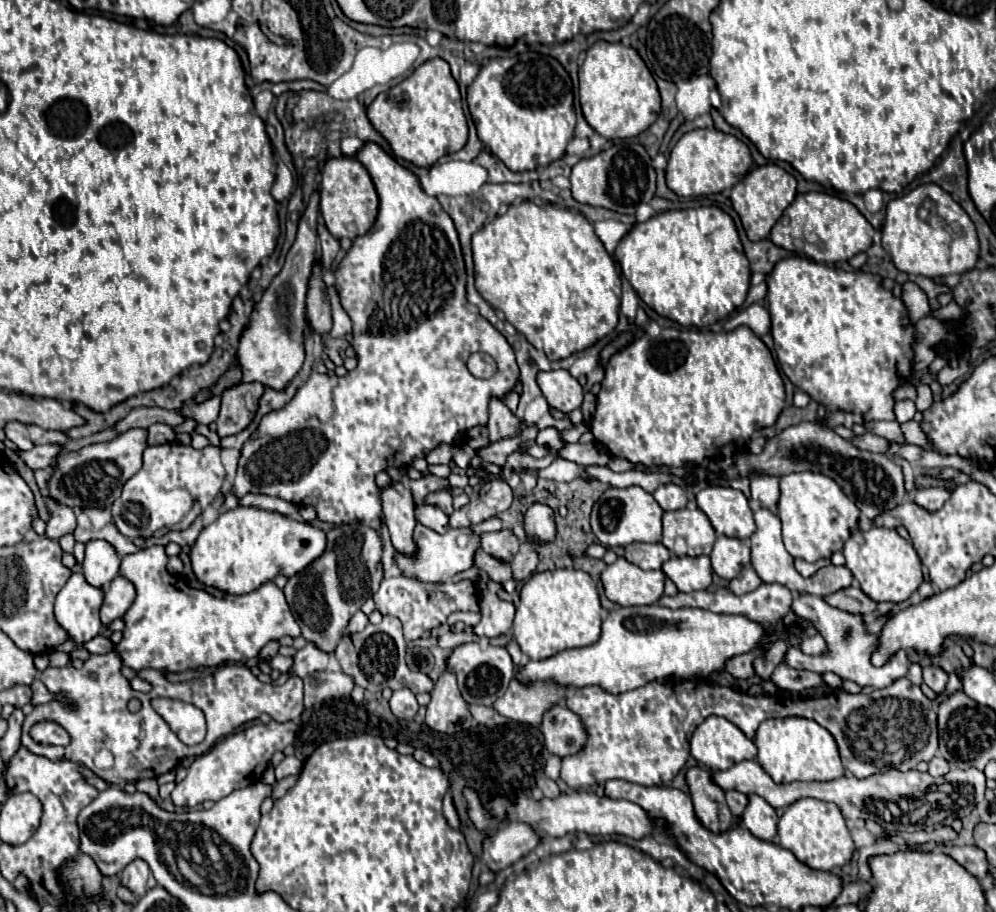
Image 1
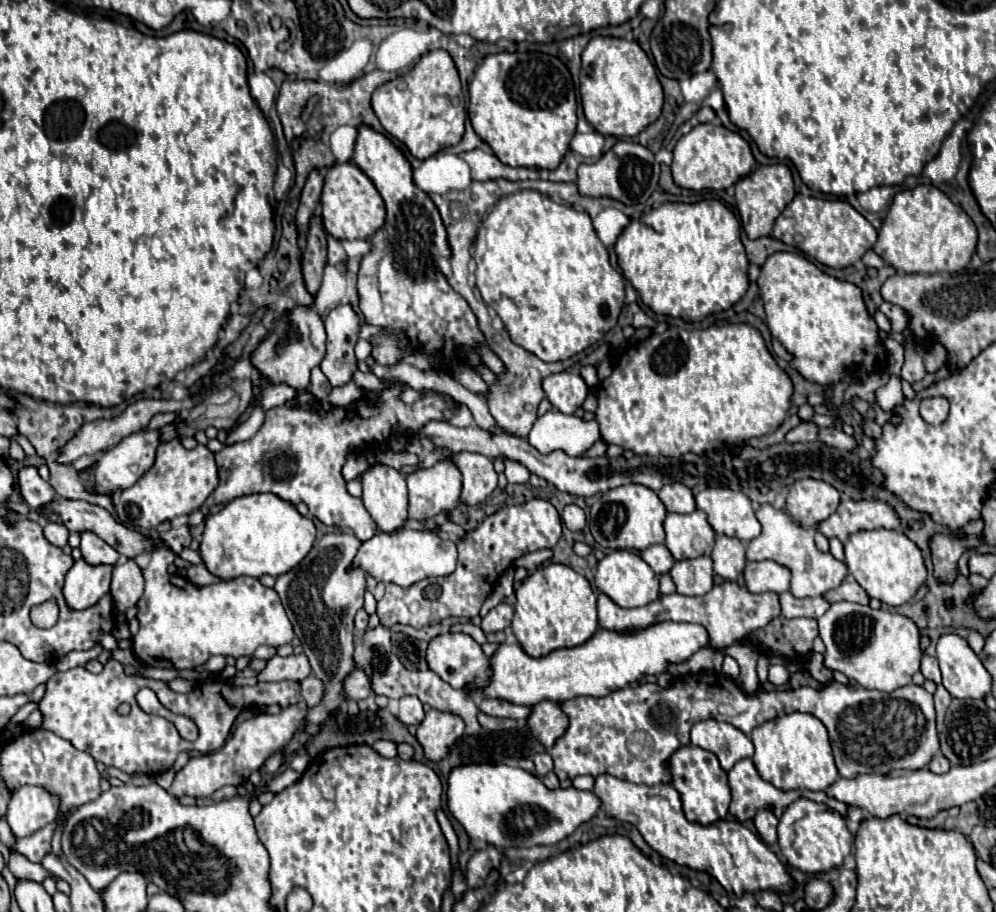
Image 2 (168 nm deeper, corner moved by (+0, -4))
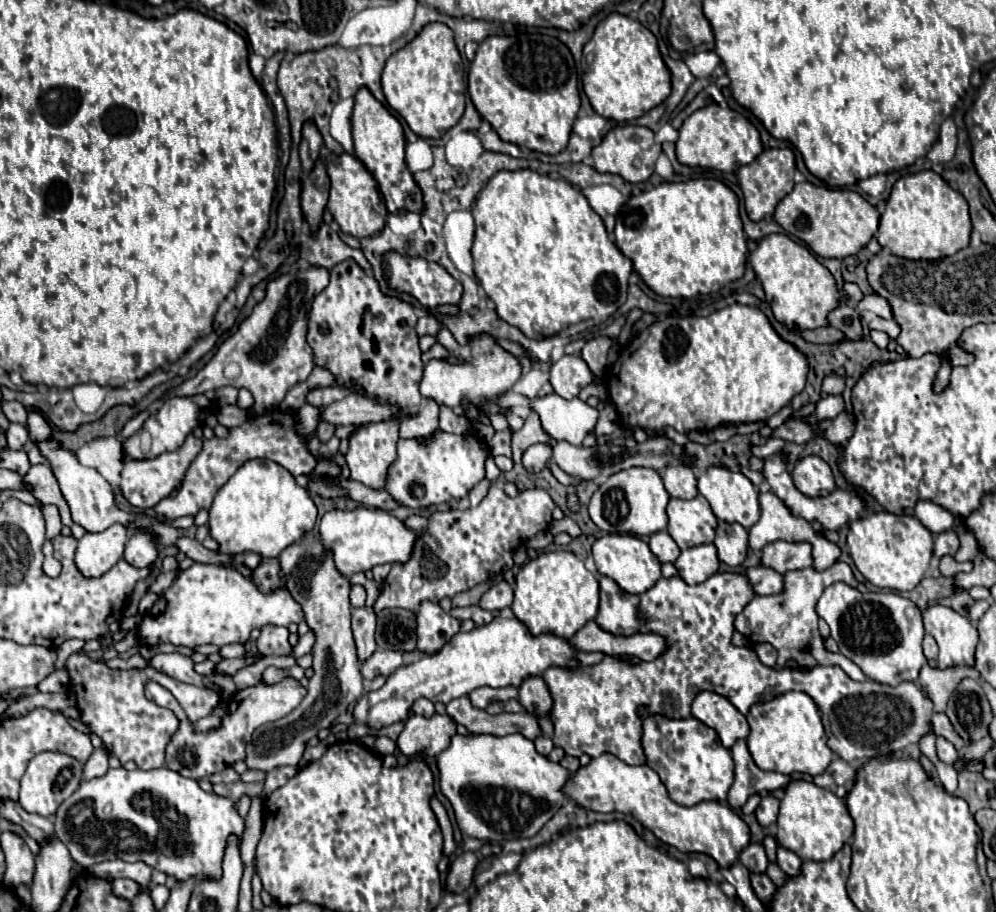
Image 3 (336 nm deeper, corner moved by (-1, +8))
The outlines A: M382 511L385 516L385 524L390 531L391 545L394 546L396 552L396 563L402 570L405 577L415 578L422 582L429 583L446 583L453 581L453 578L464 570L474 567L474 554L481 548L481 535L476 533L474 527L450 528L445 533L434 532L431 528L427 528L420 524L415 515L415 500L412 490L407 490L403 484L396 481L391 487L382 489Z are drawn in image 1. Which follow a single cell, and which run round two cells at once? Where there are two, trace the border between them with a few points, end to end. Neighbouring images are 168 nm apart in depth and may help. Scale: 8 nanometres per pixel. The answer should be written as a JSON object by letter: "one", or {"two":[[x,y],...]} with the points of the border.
{"A":{"two":[[416,523],[413,530],[413,539],[417,546],[417,554],[415,556],[397,554]]}}

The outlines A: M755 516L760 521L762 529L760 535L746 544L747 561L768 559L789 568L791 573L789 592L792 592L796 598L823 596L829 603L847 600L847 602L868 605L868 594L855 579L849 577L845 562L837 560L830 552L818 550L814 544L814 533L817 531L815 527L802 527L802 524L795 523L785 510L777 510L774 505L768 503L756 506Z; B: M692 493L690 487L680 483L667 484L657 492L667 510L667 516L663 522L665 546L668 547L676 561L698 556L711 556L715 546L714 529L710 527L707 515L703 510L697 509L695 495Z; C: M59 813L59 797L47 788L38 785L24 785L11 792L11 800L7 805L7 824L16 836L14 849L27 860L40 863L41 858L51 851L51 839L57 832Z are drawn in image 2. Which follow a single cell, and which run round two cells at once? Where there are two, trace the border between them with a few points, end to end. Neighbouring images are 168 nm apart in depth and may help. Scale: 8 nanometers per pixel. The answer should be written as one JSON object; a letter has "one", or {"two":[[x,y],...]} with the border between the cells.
{"A":{"two":[[849,577],[843,579],[835,587],[822,595]]},"B":{"two":[[697,509],[685,513],[667,513]]},"C":{"two":[[56,821],[48,823],[33,833],[17,839]]}}

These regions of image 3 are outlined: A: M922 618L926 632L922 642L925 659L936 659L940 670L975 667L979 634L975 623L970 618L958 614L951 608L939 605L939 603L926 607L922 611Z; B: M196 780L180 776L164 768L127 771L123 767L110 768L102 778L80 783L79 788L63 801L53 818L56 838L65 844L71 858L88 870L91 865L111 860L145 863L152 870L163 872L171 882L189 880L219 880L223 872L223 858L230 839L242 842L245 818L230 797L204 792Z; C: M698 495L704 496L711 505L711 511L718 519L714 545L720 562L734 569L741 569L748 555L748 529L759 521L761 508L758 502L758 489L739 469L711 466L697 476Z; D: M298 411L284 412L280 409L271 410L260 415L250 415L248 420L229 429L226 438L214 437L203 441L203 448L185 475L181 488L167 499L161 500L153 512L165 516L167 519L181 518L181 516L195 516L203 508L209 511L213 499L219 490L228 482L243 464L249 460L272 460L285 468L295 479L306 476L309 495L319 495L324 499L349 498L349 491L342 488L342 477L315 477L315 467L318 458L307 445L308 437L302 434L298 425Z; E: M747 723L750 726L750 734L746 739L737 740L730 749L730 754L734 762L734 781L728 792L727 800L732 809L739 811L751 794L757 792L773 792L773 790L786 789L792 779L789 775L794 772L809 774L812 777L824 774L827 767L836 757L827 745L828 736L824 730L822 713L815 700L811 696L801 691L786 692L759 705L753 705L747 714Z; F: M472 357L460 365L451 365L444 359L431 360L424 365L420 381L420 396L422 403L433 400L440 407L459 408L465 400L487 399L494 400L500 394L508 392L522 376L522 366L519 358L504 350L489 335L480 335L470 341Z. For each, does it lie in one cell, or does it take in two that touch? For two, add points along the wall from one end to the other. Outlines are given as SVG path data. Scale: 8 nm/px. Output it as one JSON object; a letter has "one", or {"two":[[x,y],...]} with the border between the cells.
{"A":{"two":[[926,634],[928,633],[937,644],[936,658]]},"B":"one","C":{"two":[[718,521],[723,519],[728,522],[740,523],[747,529]]},"D":"one","E":{"two":[[746,739],[746,746],[749,749],[750,756],[760,768],[781,771],[788,775]]},"F":"one"}

